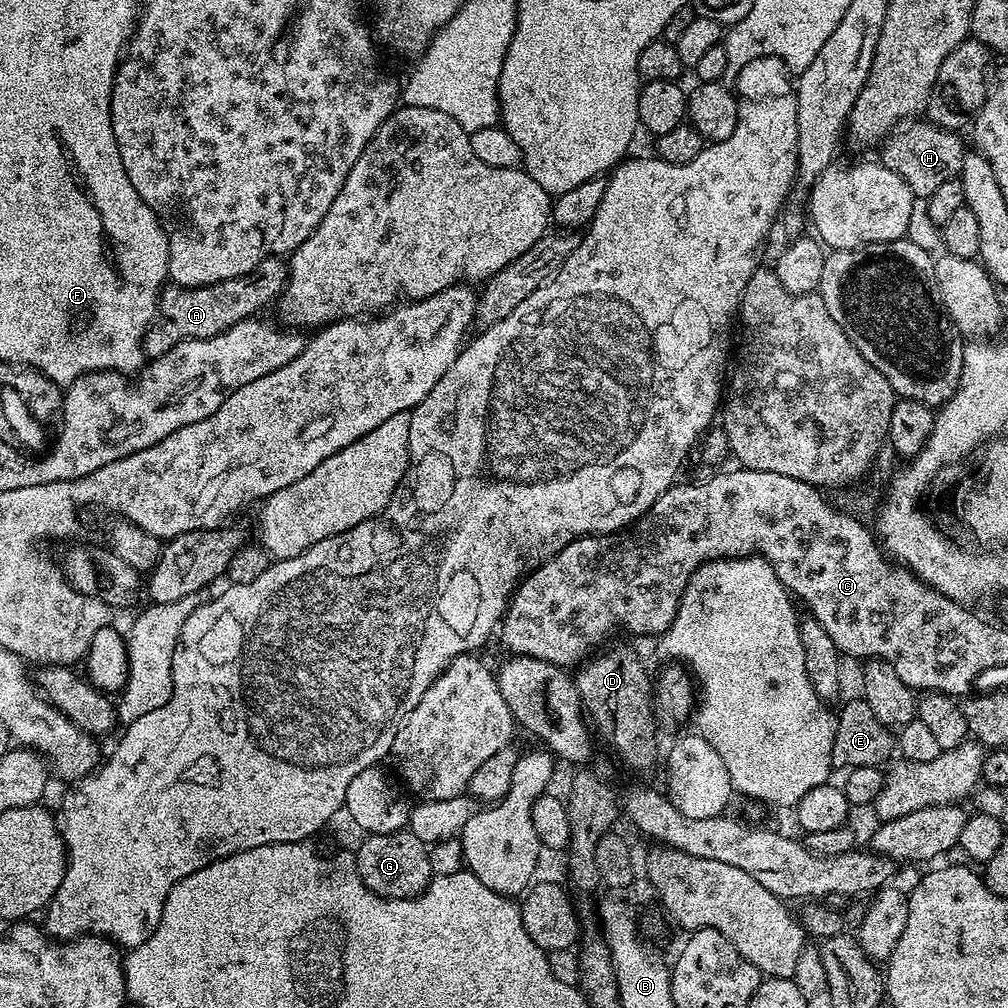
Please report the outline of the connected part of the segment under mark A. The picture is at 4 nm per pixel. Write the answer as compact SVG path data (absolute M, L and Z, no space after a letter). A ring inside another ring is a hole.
M267 256L253 272L247 272L245 276L203 284L201 288L165 287L160 294L162 318L157 319L144 335L145 355L150 358L164 356L183 340L205 340L230 330L238 322L263 313L260 311L279 297L287 283L287 263L281 257Z

